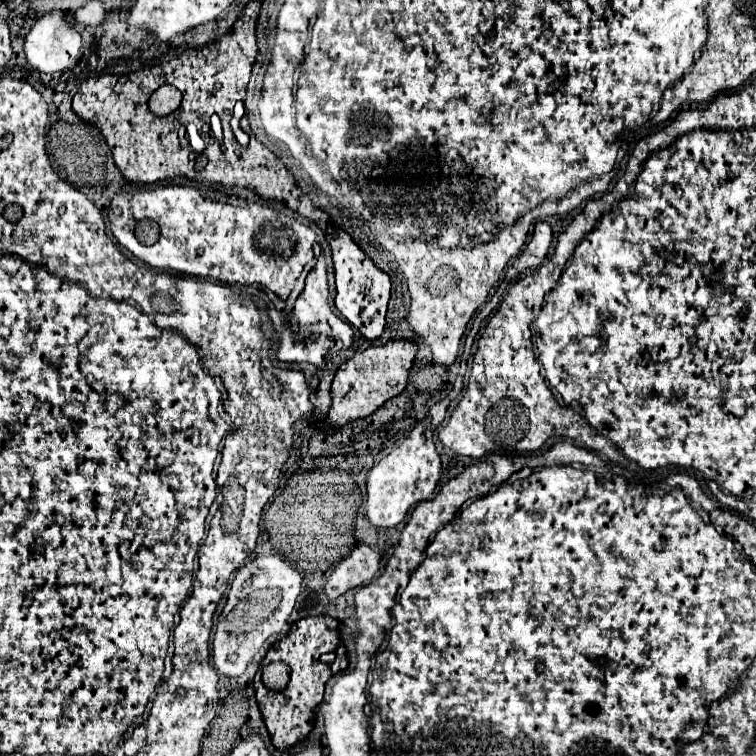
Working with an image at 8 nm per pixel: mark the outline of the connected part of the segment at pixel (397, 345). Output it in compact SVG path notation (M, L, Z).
M390 341L382 347L370 347L362 353L356 353L352 359L340 365L332 381L332 407L328 413L328 423L332 427L342 427L350 421L368 417L380 409L388 399L396 397L406 389L408 373L414 365L418 345L408 341Z

